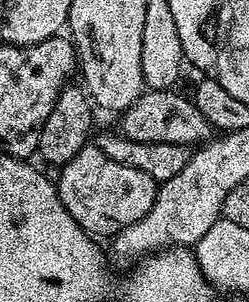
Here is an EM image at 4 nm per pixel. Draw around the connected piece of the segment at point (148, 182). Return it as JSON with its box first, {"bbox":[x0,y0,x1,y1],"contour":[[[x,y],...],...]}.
{"bbox":[57,143,157,235],"contour":[[[88,143],[67,165],[58,170],[57,188],[61,203],[77,219],[77,223],[92,235],[120,233],[125,227],[145,219],[153,199],[157,182],[145,171],[137,167],[125,167],[125,163],[116,163],[99,150],[98,144]]]}

